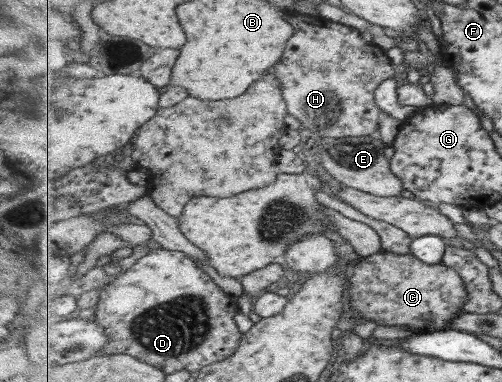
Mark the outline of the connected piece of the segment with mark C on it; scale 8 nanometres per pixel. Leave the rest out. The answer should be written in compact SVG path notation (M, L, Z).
M379 252L359 258L347 284L352 309L378 325L397 325L421 334L441 331L464 311L469 290L456 269L443 263L429 265L412 253Z

